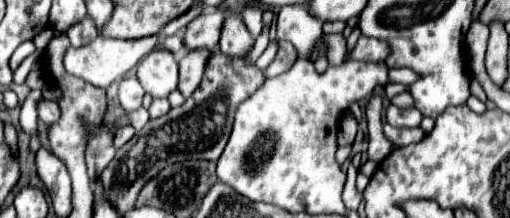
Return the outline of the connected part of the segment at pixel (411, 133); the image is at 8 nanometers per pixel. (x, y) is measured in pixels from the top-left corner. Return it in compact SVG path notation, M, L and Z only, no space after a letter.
M384 124L384 136L396 146L408 146L408 144L416 144L418 140L422 140L422 136L426 136L426 132L420 126L416 126L416 128L394 128L390 124Z

